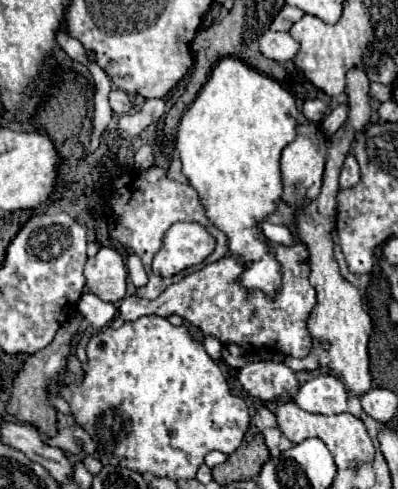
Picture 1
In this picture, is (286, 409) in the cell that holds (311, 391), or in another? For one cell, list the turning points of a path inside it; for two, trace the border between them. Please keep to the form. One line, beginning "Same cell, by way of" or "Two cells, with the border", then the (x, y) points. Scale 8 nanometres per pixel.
Two cells, with the border (292, 397), (293, 401), (302, 410), (312, 414), (334, 415), (343, 414), (348, 411)

